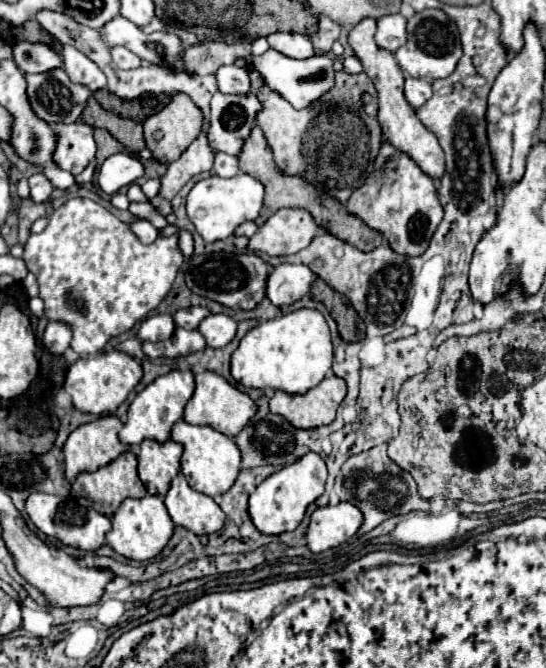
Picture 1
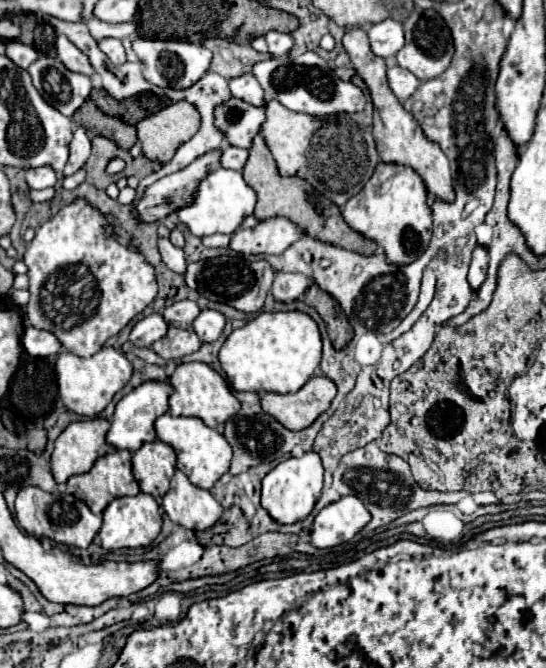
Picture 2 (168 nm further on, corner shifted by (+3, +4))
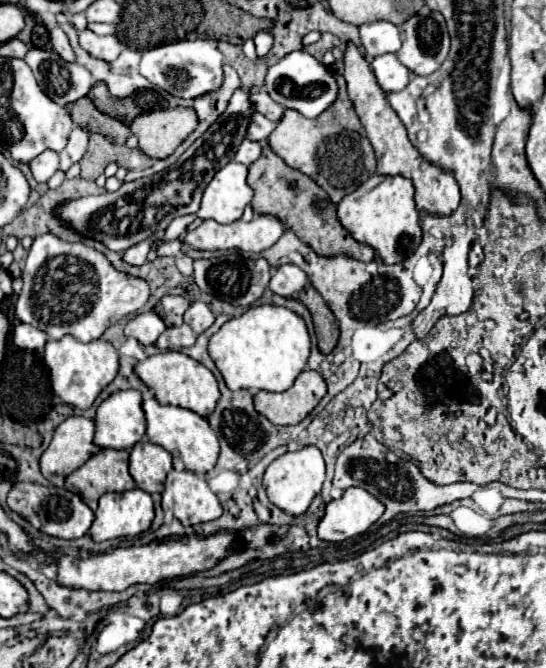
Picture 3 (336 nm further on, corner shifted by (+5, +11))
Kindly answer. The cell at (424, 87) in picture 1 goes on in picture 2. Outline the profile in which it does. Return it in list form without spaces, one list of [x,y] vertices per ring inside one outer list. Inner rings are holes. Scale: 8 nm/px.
[[[398,65],[390,67],[386,75],[388,75],[388,85],[400,103],[404,103],[420,85],[420,81],[408,69],[402,69]]]

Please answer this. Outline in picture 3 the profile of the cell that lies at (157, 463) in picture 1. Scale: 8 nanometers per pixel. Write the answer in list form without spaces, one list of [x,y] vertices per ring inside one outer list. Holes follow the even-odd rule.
[[[140,440],[130,450],[130,474],[138,488],[154,494],[164,490],[166,474],[172,470],[172,456],[150,440]]]

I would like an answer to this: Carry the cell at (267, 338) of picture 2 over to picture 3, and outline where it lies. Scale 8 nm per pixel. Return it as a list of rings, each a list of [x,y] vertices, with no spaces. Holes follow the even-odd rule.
[[[264,304],[254,306],[238,318],[226,322],[208,344],[210,356],[216,362],[226,386],[230,390],[268,390],[284,392],[288,390],[298,374],[306,368],[310,356],[310,334],[306,322],[300,314],[290,308]]]

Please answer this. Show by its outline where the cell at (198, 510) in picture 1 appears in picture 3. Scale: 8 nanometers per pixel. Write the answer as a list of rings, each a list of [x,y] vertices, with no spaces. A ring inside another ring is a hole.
[[[172,470],[162,492],[164,512],[172,512],[184,526],[210,522],[222,516],[222,506],[206,480],[188,470]]]

